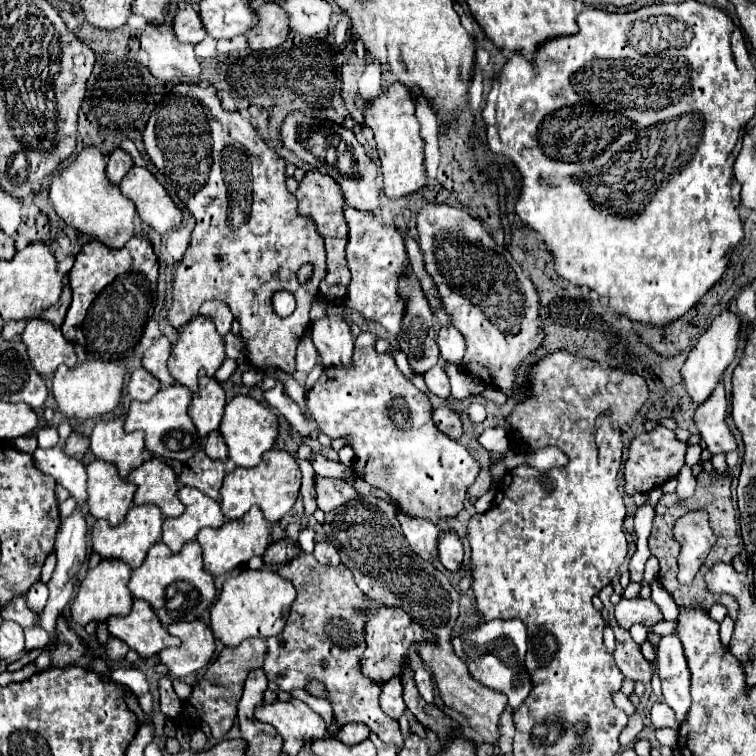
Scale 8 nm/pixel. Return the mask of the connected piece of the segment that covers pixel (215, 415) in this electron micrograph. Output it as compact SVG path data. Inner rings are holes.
M200 372L200 388L194 394L192 404L188 408L188 414L194 420L200 438L206 438L212 430L220 426L224 406L226 406L224 388L218 384L218 380L204 376L204 372Z

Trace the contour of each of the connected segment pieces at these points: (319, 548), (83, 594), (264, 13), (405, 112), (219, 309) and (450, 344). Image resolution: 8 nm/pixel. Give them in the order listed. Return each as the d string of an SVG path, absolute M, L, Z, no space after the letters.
M318 542L314 548L314 558L320 564L328 564L328 566L338 566L340 564L340 556L336 552L336 548L328 542Z
M102 560L96 568L90 568L86 578L78 586L78 594L72 602L72 618L86 626L88 622L96 620L102 622L110 616L124 616L130 612L134 596L128 590L128 580L130 580L130 568L122 560Z
M266 2L258 10L258 24L250 28L244 36L248 40L250 50L254 52L264 52L280 46L286 36L288 36L288 14L276 4L276 2Z
M392 84L388 90L380 90L378 98L366 108L366 124L372 128L376 138L376 152L384 178L384 194L390 200L414 194L428 184L424 168L424 140L420 138L420 124L414 116L414 108L414 100L408 96L408 90L404 90L402 84Z
M210 300L210 302L206 302L204 306L200 306L200 314L210 314L216 320L216 328L218 328L218 332L222 336L230 332L234 316L232 316L228 304L222 304L222 300Z
M454 326L440 328L440 332L438 332L438 346L440 346L440 356L448 364L460 366L460 360L464 356L466 344L464 344L464 336Z

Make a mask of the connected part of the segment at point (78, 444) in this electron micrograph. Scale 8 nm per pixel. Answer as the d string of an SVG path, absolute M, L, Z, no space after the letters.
M72 432L68 442L66 442L66 452L72 454L74 458L82 460L86 456L86 452L88 452L88 438L82 436L80 432Z

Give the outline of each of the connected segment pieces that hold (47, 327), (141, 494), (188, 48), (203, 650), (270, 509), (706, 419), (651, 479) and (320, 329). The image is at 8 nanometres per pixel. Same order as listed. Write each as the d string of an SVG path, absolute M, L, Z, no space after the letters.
M30 320L22 340L28 346L30 362L42 376L52 374L60 364L66 364L68 368L76 364L74 344L48 320Z
M160 458L146 460L140 468L134 468L128 474L128 480L138 486L134 494L134 504L152 502L160 506L164 516L180 516L184 512L184 504L178 498L178 480L176 472Z
M146 26L140 36L140 48L148 54L148 70L158 82L200 76L200 64L192 44L182 44L170 30Z
M200 620L176 622L168 626L168 632L182 640L178 648L164 648L158 654L160 662L168 666L172 676L184 678L210 664L216 650L216 640L210 626Z
M272 448L264 454L264 462L258 464L256 468L234 468L224 476L224 484L220 488L222 494L220 508L228 520L236 520L242 518L250 510L250 506L256 504L262 508L268 522L276 522L294 506L300 494L300 480L302 472L296 458L286 450Z
M722 382L714 388L712 396L698 406L694 422L712 454L730 452L738 446L732 430L726 424L726 394Z
M656 426L652 432L642 432L632 440L628 458L624 462L624 492L630 496L636 492L644 494L656 486L662 486L666 480L678 476L680 468L684 466L684 454L686 444L680 442L672 430Z
M328 304L328 316L312 322L312 340L326 368L352 366L354 340L352 340L348 322L342 318L342 310L344 306Z

